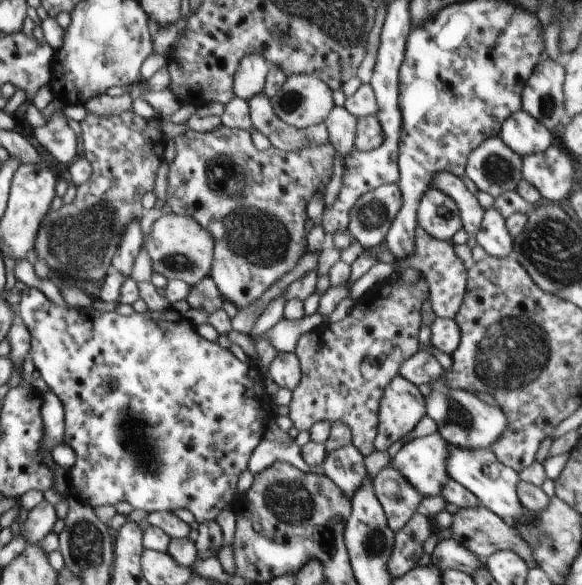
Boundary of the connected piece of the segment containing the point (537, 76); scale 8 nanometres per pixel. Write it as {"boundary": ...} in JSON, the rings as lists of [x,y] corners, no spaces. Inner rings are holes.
{"boundary":[[[540,61],[522,91],[522,109],[548,130],[566,125],[564,100],[566,71],[562,61]]]}

